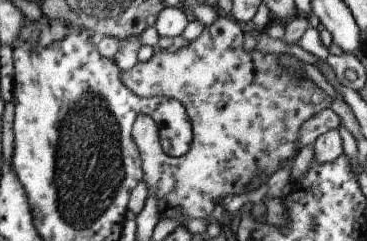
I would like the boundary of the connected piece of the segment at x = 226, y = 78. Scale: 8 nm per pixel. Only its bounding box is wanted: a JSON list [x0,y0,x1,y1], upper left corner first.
[121,17,332,223]

